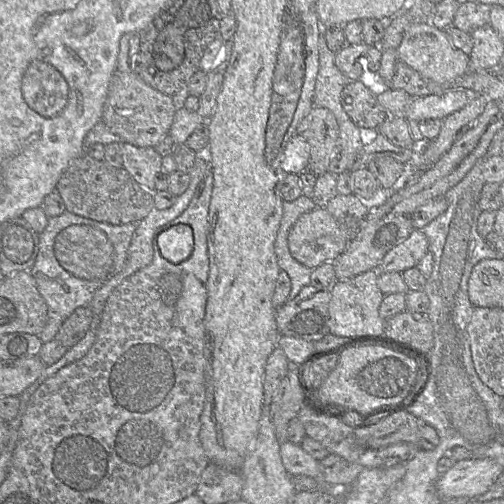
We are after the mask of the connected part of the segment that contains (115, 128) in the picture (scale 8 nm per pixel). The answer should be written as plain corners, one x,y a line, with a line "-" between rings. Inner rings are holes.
116,70
109,85
102,122
125,143
155,148
169,135
175,112
171,96
152,88
133,71

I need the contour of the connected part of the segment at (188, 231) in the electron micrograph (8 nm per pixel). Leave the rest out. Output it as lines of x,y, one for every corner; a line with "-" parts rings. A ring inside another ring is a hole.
175,225
157,237
161,255
173,264
188,259
194,250
194,235
191,226

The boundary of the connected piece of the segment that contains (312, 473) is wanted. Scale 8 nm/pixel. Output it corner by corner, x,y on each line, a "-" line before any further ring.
281,442
279,451
283,466
290,476
309,476
319,484
319,488
333,488
325,482
320,461
305,452
299,444

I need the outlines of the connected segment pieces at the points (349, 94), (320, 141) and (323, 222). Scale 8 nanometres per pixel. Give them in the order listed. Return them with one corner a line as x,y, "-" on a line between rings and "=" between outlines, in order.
362,80
351,82
342,90
341,105
353,124
366,134
376,132
391,116
=
313,106
299,122
296,134
307,143
307,170
316,176
327,172
339,137
339,126
333,113
=
324,207
302,214
288,234
290,254
310,269
333,262
347,245
346,233

